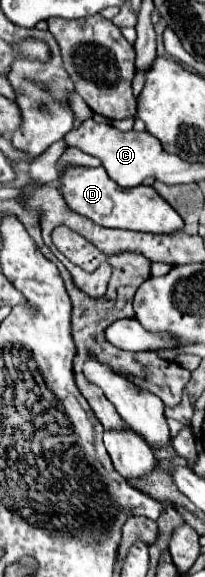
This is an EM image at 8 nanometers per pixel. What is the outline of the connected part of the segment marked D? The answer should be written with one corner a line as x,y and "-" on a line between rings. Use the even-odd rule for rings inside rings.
101,166
67,168
61,176
61,192
71,210
75,210
81,216
87,216
89,220
105,228
125,228
151,234
175,234
183,230
181,216
151,186
121,188
107,176
107,172

